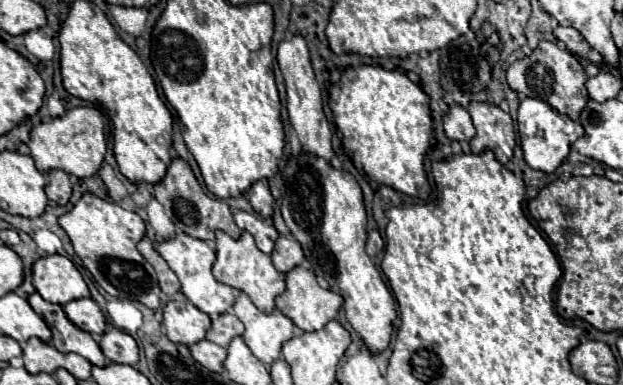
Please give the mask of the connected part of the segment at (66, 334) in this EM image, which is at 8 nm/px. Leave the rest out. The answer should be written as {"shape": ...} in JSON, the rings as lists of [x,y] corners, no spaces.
{"shape":[[[33,292],[29,296],[29,304],[49,326],[49,330],[53,334],[51,344],[59,352],[75,352],[75,354],[87,358],[91,364],[105,364],[107,362],[107,358],[103,356],[103,352],[101,352],[99,344],[93,340],[93,336],[89,332],[77,328],[67,318],[63,306],[43,300],[41,294],[37,294],[37,292]]]}

